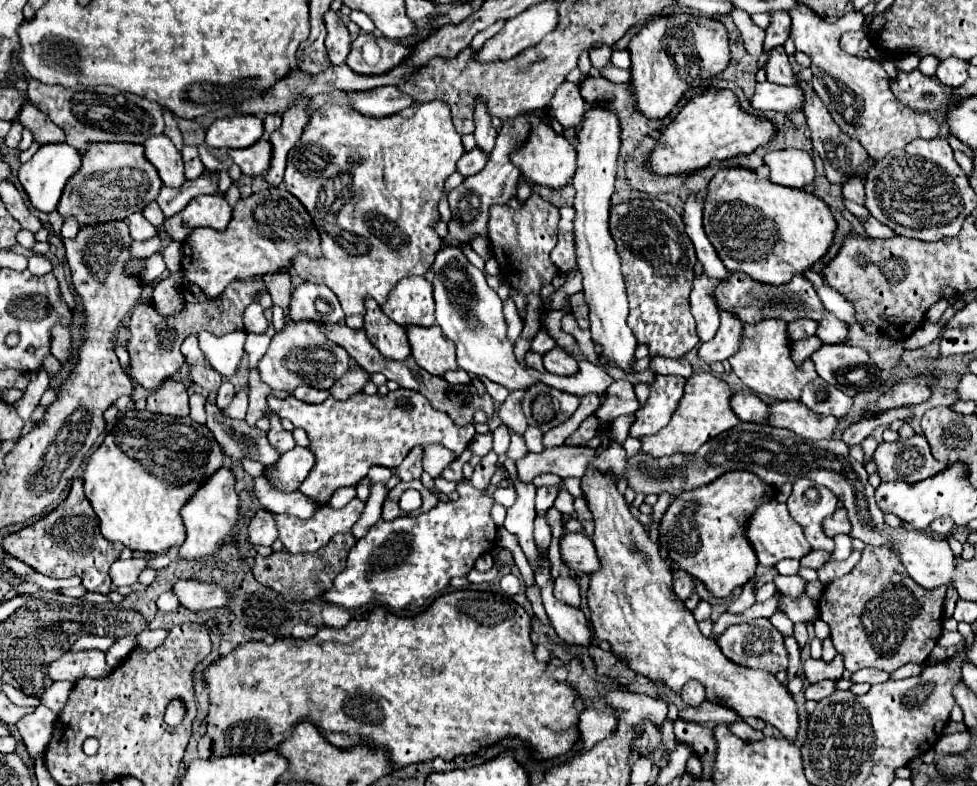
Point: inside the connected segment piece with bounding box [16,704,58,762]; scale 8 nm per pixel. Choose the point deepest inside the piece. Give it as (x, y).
(36, 728)

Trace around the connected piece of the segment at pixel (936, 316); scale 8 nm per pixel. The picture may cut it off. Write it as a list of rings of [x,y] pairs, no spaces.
[[[940,300],[937,303],[933,304],[926,313],[926,321],[930,323],[938,323],[941,319],[941,316],[945,310],[949,307],[949,302],[946,300]]]

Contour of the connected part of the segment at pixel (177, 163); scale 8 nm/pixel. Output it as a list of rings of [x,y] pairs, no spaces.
[[[164,134],[154,136],[152,140],[144,142],[144,154],[158,170],[164,186],[180,188],[186,182],[182,154],[176,150],[176,146]]]

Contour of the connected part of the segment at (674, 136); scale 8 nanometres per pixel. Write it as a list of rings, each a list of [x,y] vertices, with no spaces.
[[[710,90],[686,102],[680,114],[668,128],[662,130],[656,150],[650,156],[656,174],[690,174],[706,168],[712,160],[728,160],[740,154],[750,154],[776,138],[776,128],[768,118],[742,110],[732,90]]]

